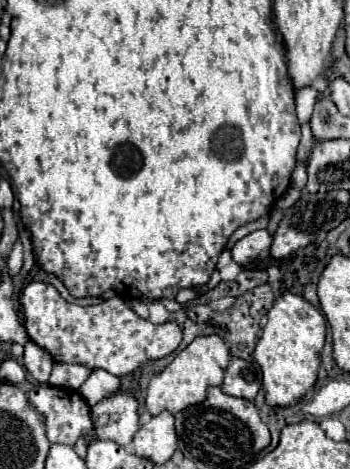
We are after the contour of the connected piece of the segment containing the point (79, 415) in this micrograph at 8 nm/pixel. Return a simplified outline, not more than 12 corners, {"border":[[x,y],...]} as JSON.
{"border":[[34,387],[50,443],[96,441],[90,407],[74,389]]}

